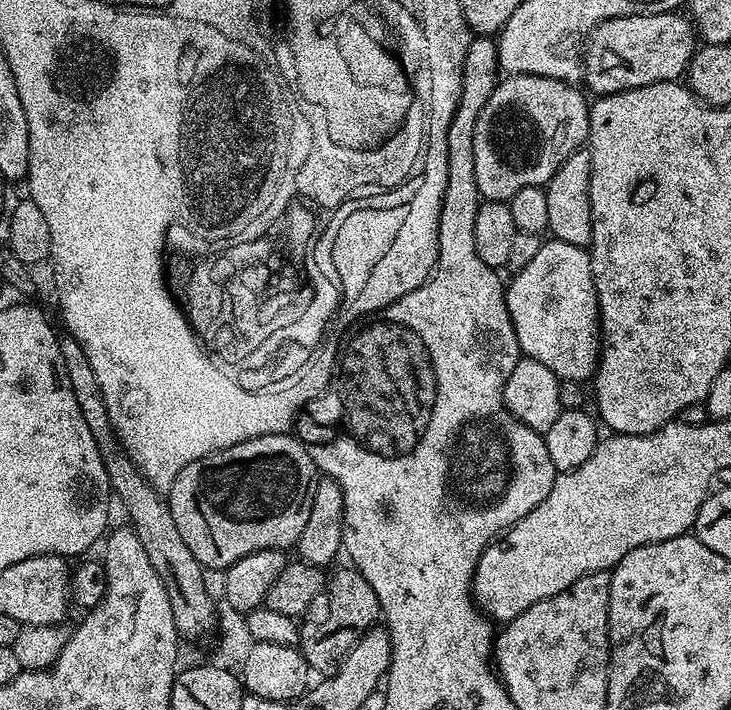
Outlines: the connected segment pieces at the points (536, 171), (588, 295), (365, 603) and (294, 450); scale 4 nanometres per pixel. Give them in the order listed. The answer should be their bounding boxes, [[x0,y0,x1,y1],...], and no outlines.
[[474,74,590,202],[506,238,600,381],[298,566,381,674],[166,435,317,570]]

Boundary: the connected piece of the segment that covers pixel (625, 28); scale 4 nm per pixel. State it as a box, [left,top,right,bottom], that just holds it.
[582,11,698,94]

